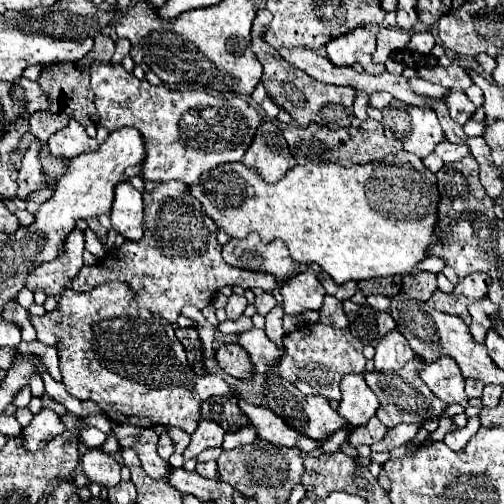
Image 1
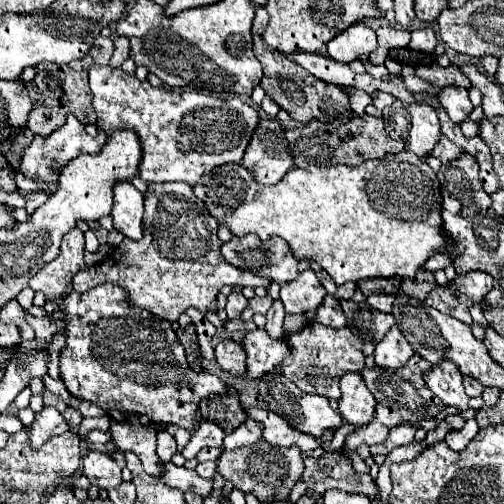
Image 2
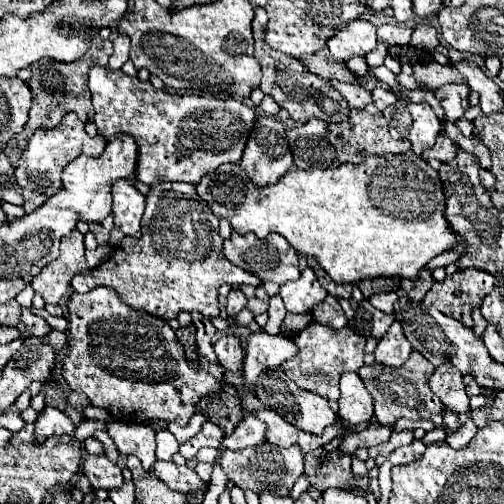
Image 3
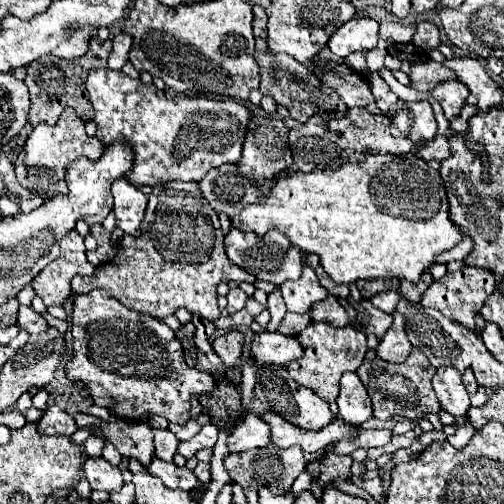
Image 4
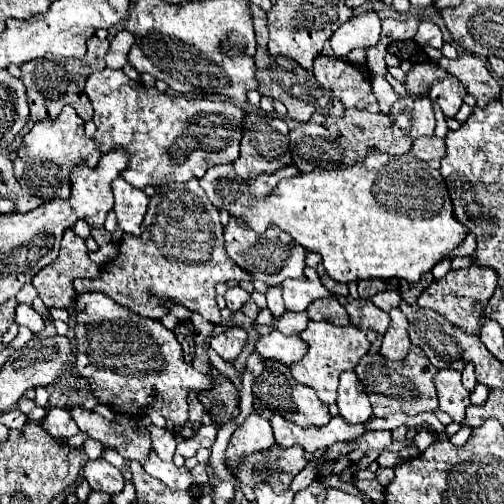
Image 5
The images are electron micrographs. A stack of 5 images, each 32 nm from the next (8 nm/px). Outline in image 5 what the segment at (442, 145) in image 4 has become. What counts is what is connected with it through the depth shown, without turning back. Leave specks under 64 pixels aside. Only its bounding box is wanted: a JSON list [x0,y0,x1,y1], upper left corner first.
[412,138,446,160]

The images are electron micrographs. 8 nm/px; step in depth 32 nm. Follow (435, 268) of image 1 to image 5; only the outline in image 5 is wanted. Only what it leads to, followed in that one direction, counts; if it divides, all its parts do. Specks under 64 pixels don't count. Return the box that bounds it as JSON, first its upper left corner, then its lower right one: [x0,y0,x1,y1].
[444,233,476,260]

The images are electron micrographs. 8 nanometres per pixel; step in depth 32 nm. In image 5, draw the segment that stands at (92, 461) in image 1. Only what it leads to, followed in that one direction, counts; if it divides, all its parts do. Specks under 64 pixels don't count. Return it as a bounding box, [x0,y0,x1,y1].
[84,458,124,494]

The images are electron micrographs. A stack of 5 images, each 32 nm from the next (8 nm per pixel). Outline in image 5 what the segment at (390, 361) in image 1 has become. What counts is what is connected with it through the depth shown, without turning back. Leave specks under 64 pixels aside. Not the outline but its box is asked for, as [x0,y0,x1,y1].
[380,308,410,360]

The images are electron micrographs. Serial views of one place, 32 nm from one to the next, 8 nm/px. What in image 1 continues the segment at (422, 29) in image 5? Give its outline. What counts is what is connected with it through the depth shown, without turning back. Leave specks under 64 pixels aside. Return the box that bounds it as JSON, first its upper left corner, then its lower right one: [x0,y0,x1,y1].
[408,32,434,54]

